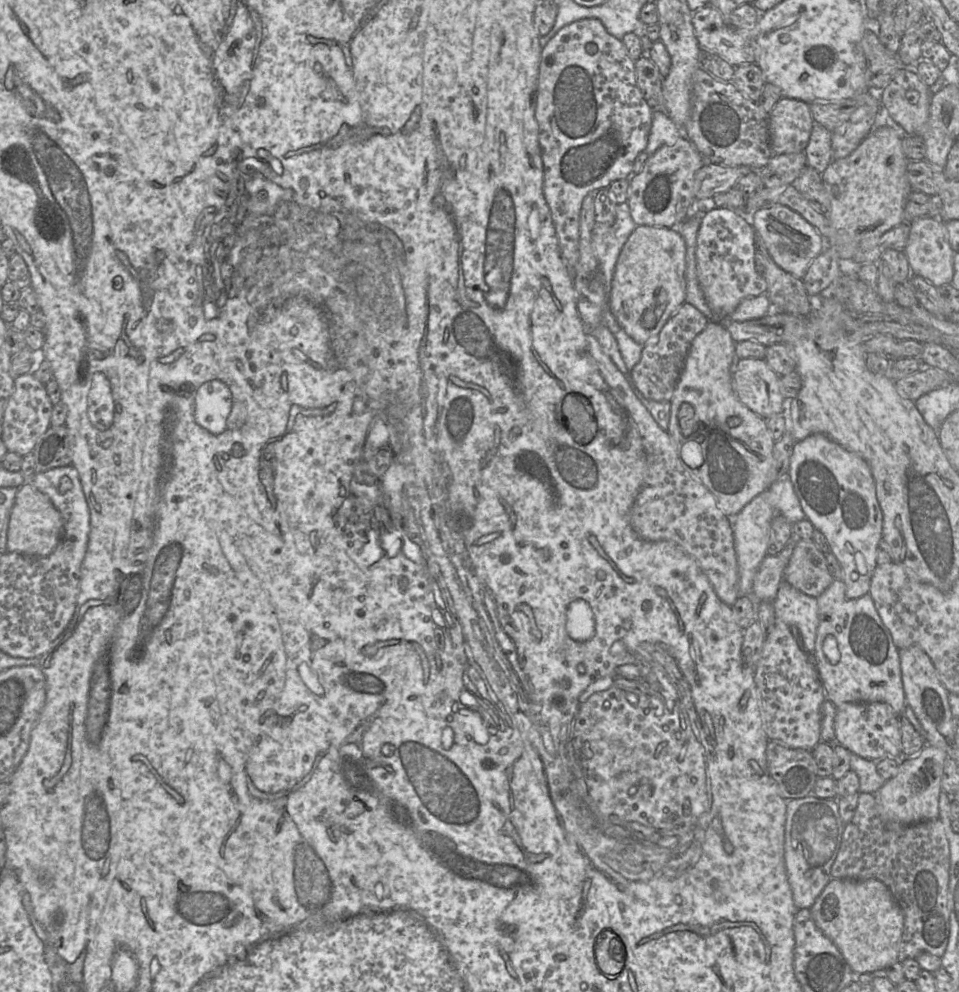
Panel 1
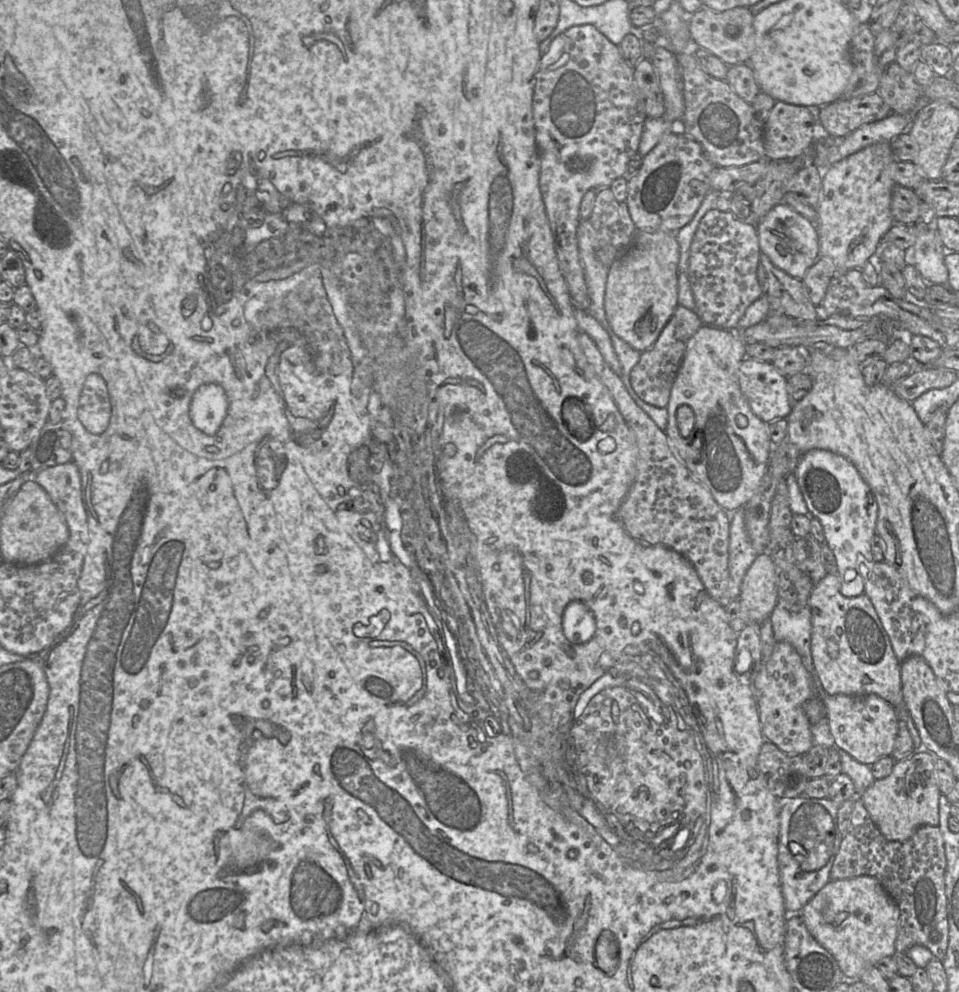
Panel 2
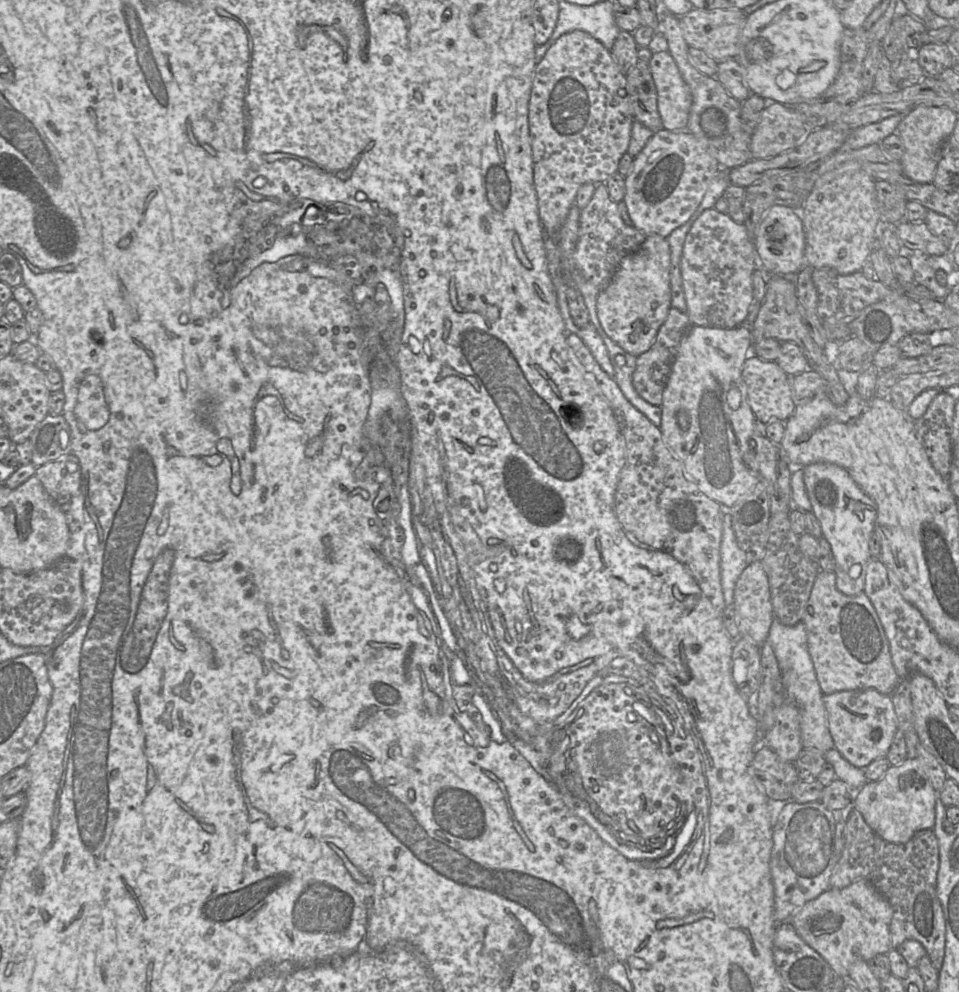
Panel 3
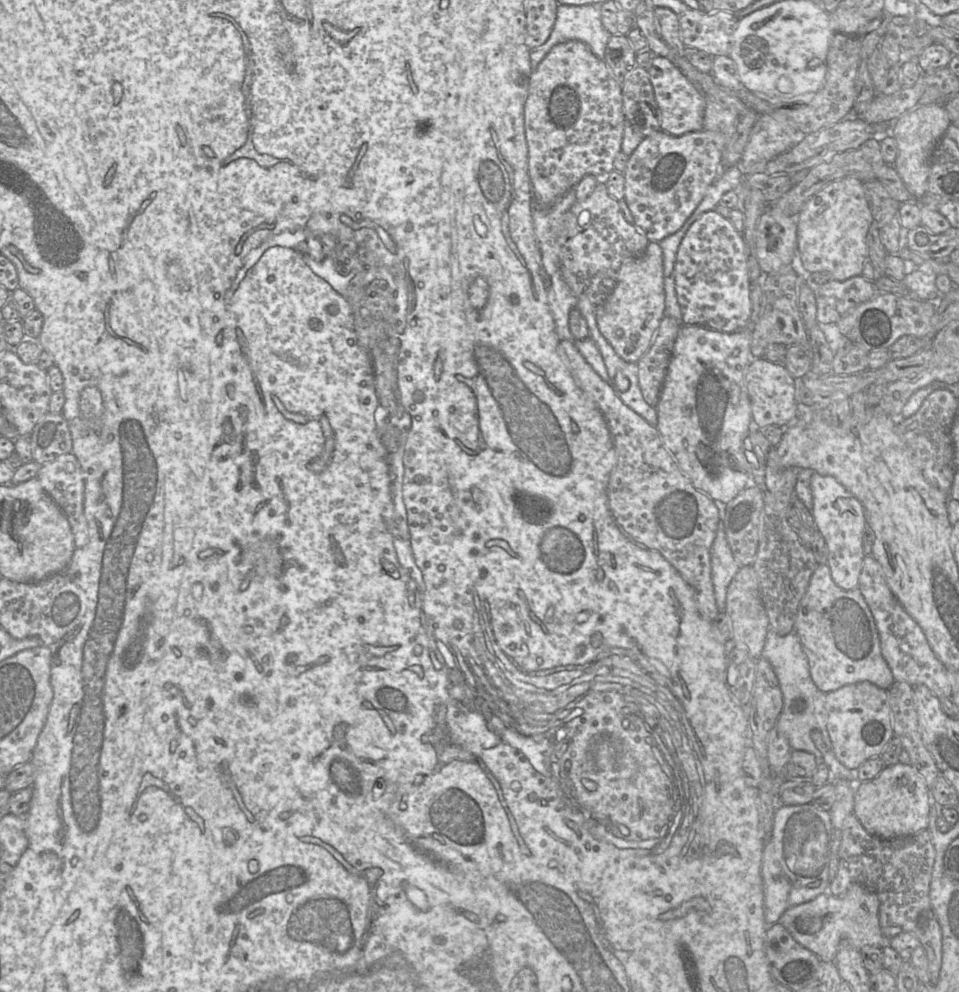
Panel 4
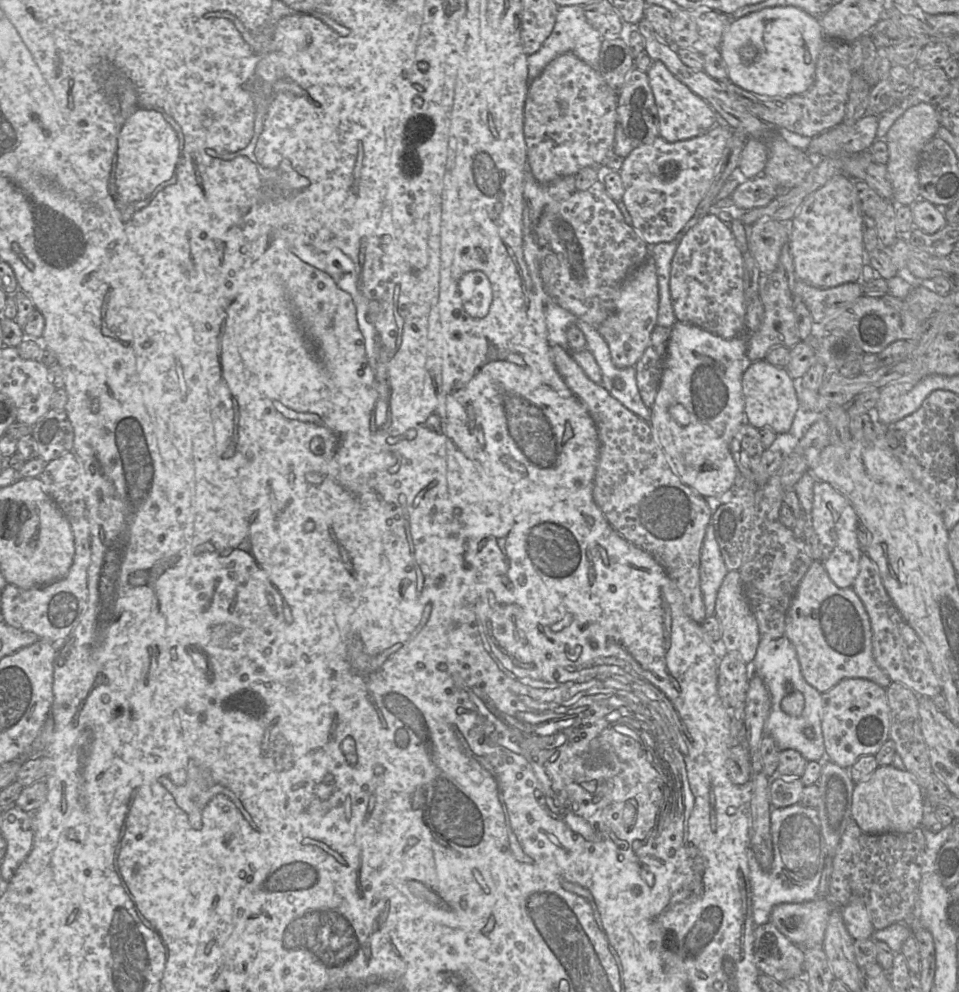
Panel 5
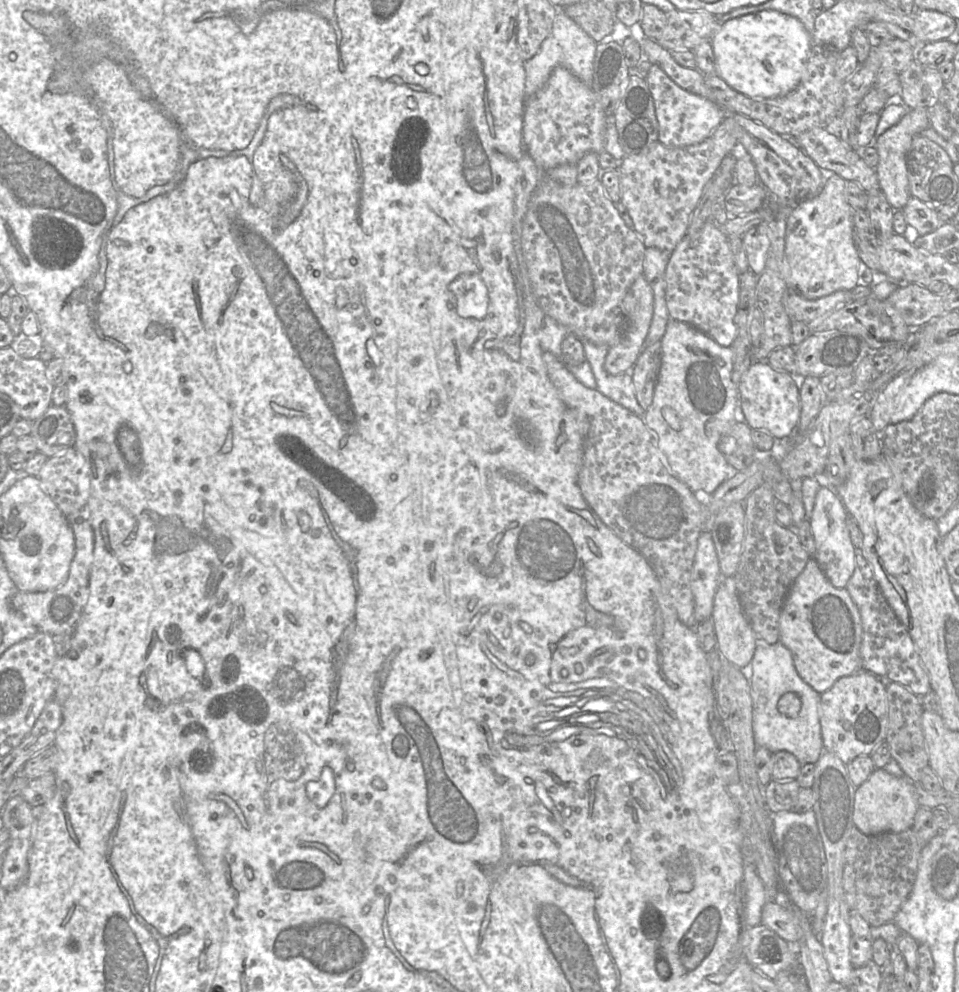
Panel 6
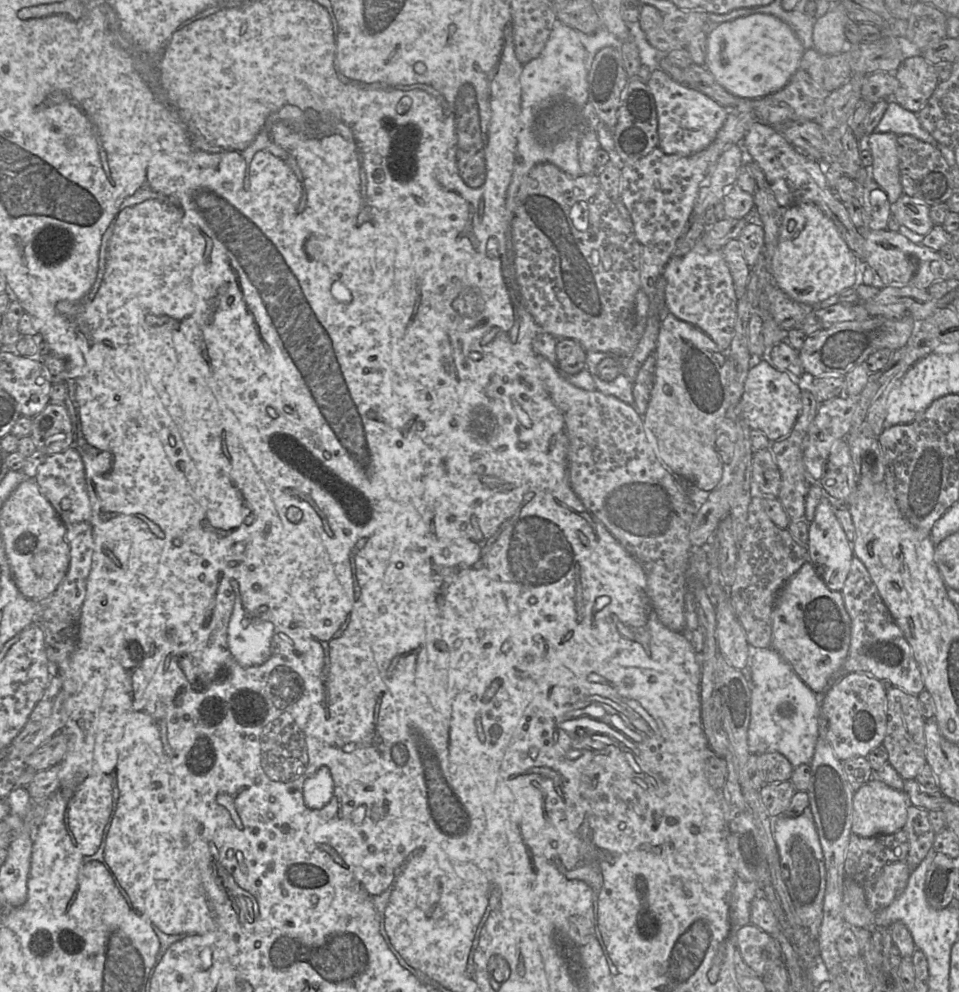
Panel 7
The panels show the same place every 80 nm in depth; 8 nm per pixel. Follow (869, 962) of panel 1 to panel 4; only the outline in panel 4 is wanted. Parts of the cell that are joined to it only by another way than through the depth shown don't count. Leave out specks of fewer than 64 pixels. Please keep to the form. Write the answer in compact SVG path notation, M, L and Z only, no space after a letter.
M853 884L840 896L829 892L815 899L787 909L778 923L803 947L816 954L820 960L834 962L838 946L842 940L860 949L863 946L883 948L888 940L881 932L879 925L879 899L876 894L862 884Z

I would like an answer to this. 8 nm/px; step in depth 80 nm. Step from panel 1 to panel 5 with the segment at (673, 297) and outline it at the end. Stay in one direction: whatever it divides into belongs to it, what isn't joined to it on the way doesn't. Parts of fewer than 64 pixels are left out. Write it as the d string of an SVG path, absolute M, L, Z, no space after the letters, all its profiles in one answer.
M651 256L623 281L613 312L597 330L608 344L611 360L619 368L635 366L649 344L657 326L659 303L658 279L655 261Z

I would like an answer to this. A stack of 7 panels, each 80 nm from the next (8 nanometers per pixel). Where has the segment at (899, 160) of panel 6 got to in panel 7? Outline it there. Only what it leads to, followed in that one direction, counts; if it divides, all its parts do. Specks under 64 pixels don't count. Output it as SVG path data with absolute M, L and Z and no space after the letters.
M873 132L868 136L868 147L873 158L871 177L886 192L890 204L895 203L903 194L897 137L892 132Z

